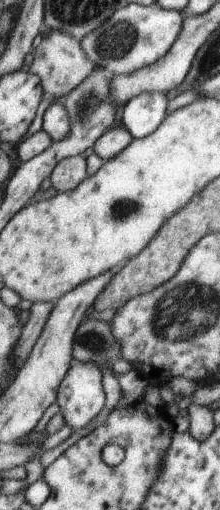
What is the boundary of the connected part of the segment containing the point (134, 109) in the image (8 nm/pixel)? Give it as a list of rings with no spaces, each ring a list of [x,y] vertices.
[[[166,93],[137,94],[124,106],[121,120],[134,139],[145,138],[166,119],[168,104]]]

